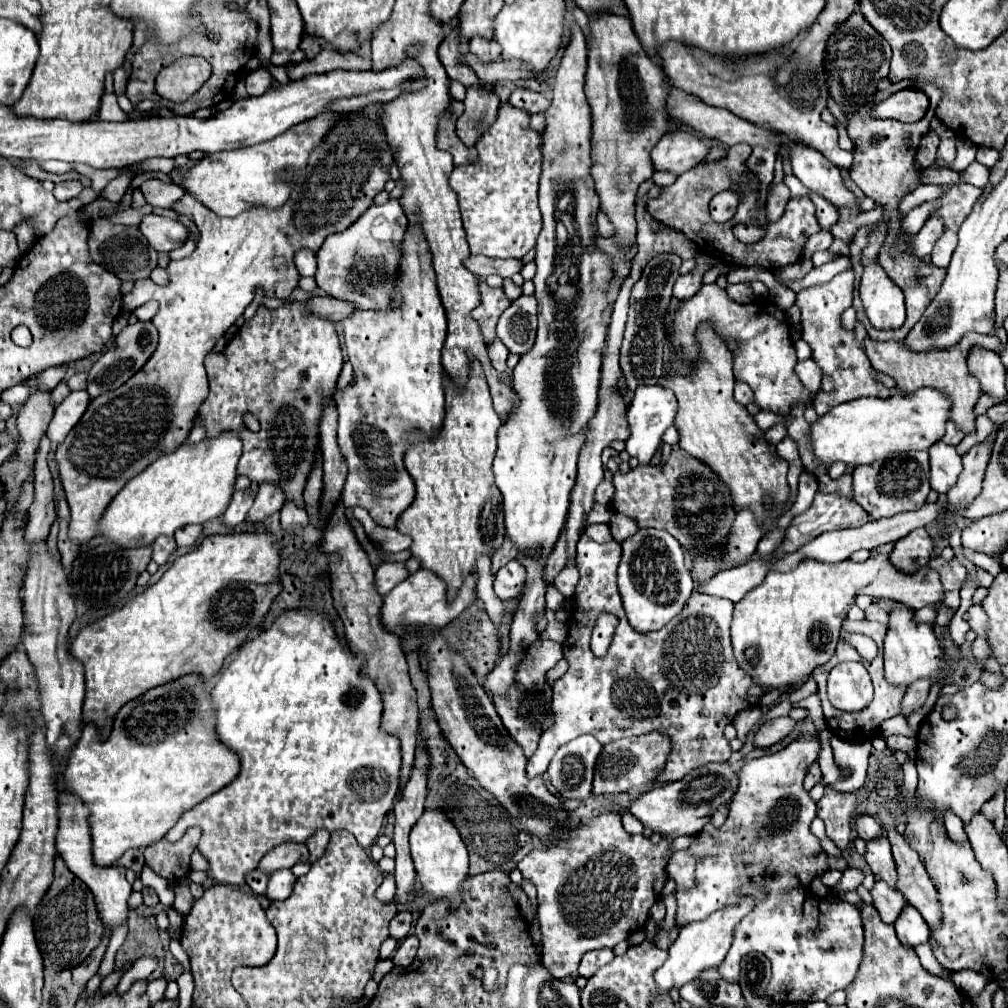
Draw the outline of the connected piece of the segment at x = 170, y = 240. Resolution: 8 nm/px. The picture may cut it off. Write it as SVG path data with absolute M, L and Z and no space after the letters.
M154 213L146 215L140 221L140 231L156 251L164 253L182 247L182 243L188 239L188 231L182 223Z

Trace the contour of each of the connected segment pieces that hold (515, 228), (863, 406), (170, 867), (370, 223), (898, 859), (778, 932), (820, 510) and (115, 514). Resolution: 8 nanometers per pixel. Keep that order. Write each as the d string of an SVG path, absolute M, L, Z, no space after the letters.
M506 101L498 109L496 121L480 135L480 141L476 141L474 145L478 149L476 163L454 167L448 183L450 189L458 195L470 253L474 255L480 253L492 259L506 259L506 257L520 259L530 249L534 249L536 237L542 227L542 217L538 209L538 179L540 179L542 145L544 145L542 139L544 137L530 127L530 113L524 113L524 109L516 109Z
M936 389L894 393L888 399L860 397L848 401L844 405L838 405L812 425L814 455L826 467L830 467L834 461L842 461L846 465L868 465L874 459L880 459L894 451L928 449L944 437L950 409L952 401L948 401L944 393L936 393Z
M190 827L186 835L176 841L168 843L166 839L156 841L144 849L146 863L164 879L180 881L190 873L190 855L200 841L200 829Z
M390 199L384 205L372 205L348 229L326 237L316 253L316 285L332 297L356 303L360 309L386 309L398 273L400 243L406 227L408 219L396 199Z
M882 809L882 811L878 811L878 817L880 817L880 821L884 825L884 831L886 831L886 835L890 839L890 845L892 845L892 855L894 855L894 863L896 863L896 871L898 871L896 889L904 895L904 899L908 903L912 903L922 913L922 917L926 919L926 923L928 923L930 929L938 929L940 927L940 901L938 901L938 891L932 885L932 881L930 881L930 877L928 877L928 873L926 873L926 869L924 869L918 853L906 843L906 839L902 835L896 833L894 815L890 811Z
M798 737L788 747L778 753L752 759L740 771L740 787L732 799L730 813L726 823L716 829L706 825L700 831L700 839L688 851L698 855L698 885L690 891L678 891L678 911L676 911L676 925L684 927L692 921L706 919L708 913L722 909L726 905L736 905L742 895L736 895L736 889L744 883L758 883L766 885L768 899L756 901L754 911L740 921L736 927L734 943L724 959L724 969L720 967L720 975L726 981L738 983L738 969L740 961L750 951L760 951L772 963L772 981L768 985L768 1001L790 1005L790 1003L810 1003L810 1001L824 1001L832 993L832 971L848 971L848 955L862 955L862 921L858 907L850 903L834 903L834 893L826 885L822 885L820 877L826 871L828 855L822 851L820 841L810 833L810 823L816 817L817 805L812 801L807 791L802 787L802 781L818 761L820 755L820 741L816 737Z
M818 491L814 497L814 503L810 505L810 509L806 509L804 513L796 515L790 523L790 527L786 529L786 535L782 539L782 543L768 555L768 557L776 557L776 553L794 553L796 549L800 549L800 545L806 545L808 541L816 539L816 535L832 531L832 529L852 529L852 527L862 527L870 521L868 513L856 503L846 499L840 493L822 493Z
M220 433L220 437L206 437L200 443L184 443L174 453L168 453L156 459L142 473L132 477L126 487L112 499L104 517L100 519L100 535L112 543L124 547L142 547L150 545L158 535L174 535L176 529L188 523L206 523L214 517L220 517L230 505L236 485L236 465L242 453L242 441L238 433Z

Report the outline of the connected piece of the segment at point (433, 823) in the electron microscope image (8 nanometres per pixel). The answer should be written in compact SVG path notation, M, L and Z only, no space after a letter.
M424 809L420 821L412 827L410 851L424 897L432 897L432 901L448 899L450 905L460 905L460 885L468 875L468 851L452 819L448 819L440 809Z

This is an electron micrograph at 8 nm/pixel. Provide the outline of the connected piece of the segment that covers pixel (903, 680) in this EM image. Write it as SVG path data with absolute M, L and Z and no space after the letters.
M900 603L890 607L890 623L884 637L884 671L892 685L908 687L918 679L938 681L942 677L942 651L934 629L928 623L916 623L912 613L914 609Z

